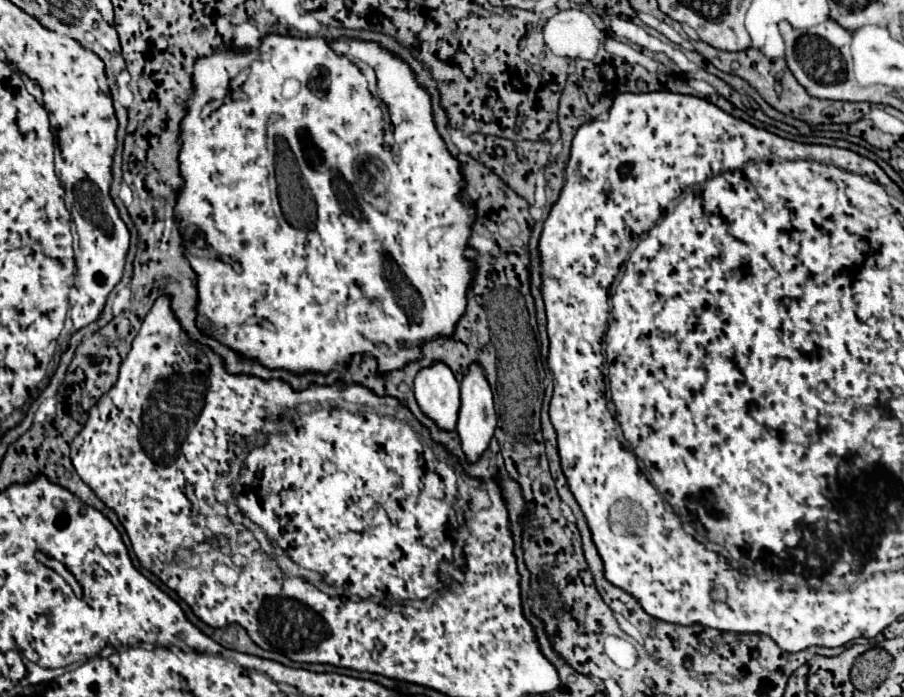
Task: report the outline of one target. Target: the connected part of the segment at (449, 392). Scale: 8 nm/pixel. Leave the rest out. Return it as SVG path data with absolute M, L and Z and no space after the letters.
M434 362L416 374L414 394L422 412L440 428L456 428L460 410L460 384L444 362Z

